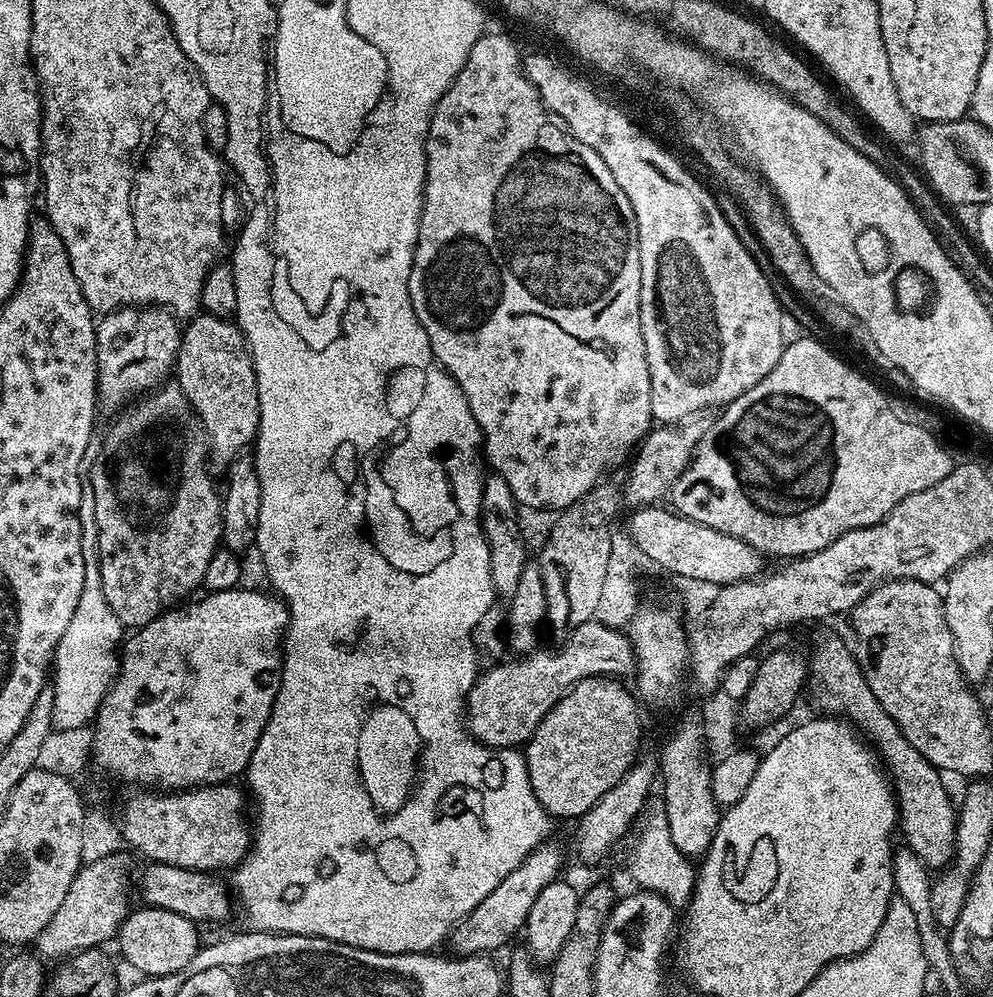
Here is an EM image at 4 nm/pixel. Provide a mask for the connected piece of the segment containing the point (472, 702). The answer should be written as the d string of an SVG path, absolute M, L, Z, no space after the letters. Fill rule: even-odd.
M596 618L587 620L582 626L567 633L568 641L557 652L535 650L528 655L509 659L503 664L481 671L472 689L466 693L466 727L472 737L488 748L515 748L527 745L538 722L550 714L550 710L578 682L591 676L609 678L631 677L636 671L636 655L632 642L619 627L599 622Z

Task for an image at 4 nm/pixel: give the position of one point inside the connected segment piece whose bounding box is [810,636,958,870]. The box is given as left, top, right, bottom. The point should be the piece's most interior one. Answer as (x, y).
(926, 816)

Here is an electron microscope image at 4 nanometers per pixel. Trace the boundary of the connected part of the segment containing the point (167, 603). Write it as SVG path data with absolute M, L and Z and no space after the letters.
M168 382L141 395L113 420L116 421L109 426L100 444L90 477L94 490L94 518L98 526L96 549L100 551L102 594L106 594L110 610L118 614L118 622L125 629L135 630L145 628L154 618L191 597L191 592L203 585L212 556L222 544L222 496L218 484L216 488L208 473L210 453L201 425L179 383Z

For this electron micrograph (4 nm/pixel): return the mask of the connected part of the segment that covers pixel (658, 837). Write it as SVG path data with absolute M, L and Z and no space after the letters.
M656 812L648 818L646 816L637 830L634 852L630 856L630 874L637 883L636 886L643 891L658 893L675 908L687 907L691 903L697 871L695 865L670 839L669 824L664 814Z

